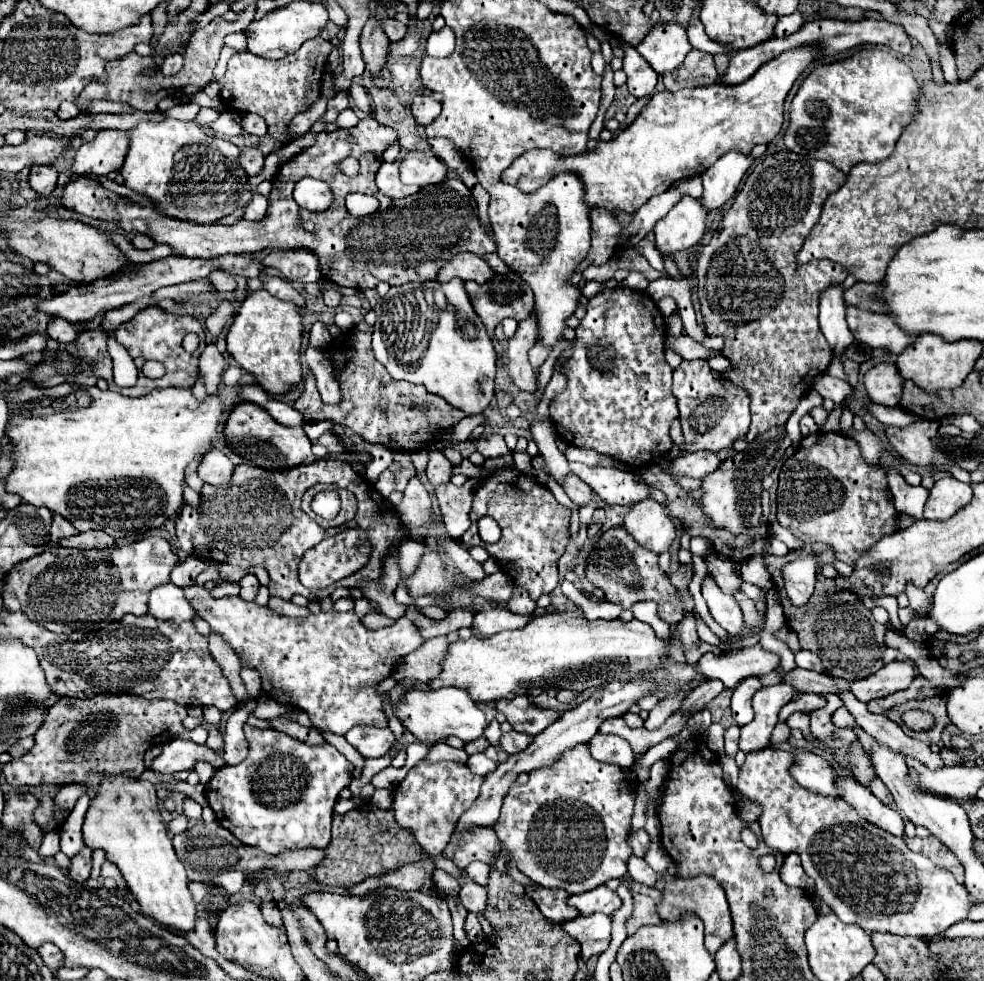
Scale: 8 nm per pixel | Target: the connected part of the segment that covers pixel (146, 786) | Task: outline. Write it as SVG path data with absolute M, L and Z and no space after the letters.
M127 777L103 779L101 787L97 789L97 797L87 809L83 841L91 849L103 849L107 859L119 867L143 915L181 933L195 929L197 905L189 891L185 867L173 851L171 837L159 813L159 799L153 783Z

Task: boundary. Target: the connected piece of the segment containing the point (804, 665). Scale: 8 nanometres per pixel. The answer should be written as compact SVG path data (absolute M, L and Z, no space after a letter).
M797 651L795 653L795 663L801 669L813 669L813 671L823 671L823 665L819 663L817 655L811 655L811 651Z

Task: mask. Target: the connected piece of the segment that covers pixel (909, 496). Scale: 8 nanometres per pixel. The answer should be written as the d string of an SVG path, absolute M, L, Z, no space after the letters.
M887 469L887 473L889 473L889 483L891 483L891 493L895 497L899 513L905 513L913 519L925 519L923 505L927 501L929 491L925 491L922 486L911 487L911 485L907 485L897 471Z

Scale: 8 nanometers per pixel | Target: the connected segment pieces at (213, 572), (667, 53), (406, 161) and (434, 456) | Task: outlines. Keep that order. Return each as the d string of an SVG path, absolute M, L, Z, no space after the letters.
M207 563L207 569L197 577L197 583L199 585L203 585L203 583L207 583L207 581L221 581L219 579L219 573L217 573L217 567L215 567L215 563Z
M677 23L655 25L655 29L637 45L637 51L655 73L673 73L683 65L685 55L691 51L687 29Z
M409 151L401 161L401 181L405 185L431 185L443 181L447 175L447 165L433 153Z
M437 449L429 451L429 465L427 465L427 479L431 481L431 485L439 485L439 483L447 483L451 479L451 463L445 459L445 455Z

